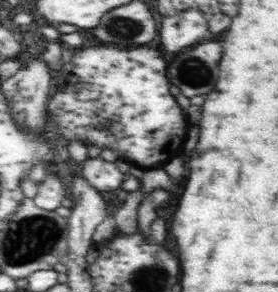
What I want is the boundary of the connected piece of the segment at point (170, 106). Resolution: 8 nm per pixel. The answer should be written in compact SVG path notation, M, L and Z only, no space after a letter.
M101 45L77 51L67 67L67 85L65 91L49 101L51 123L47 125L49 135L55 137L59 131L63 139L81 139L83 144L95 144L99 147L111 147L121 153L121 157L135 161L141 169L151 169L167 163L183 149L187 135L187 119L175 97L169 93L167 81L167 61L157 49L149 47L129 47L121 49L115 45Z

